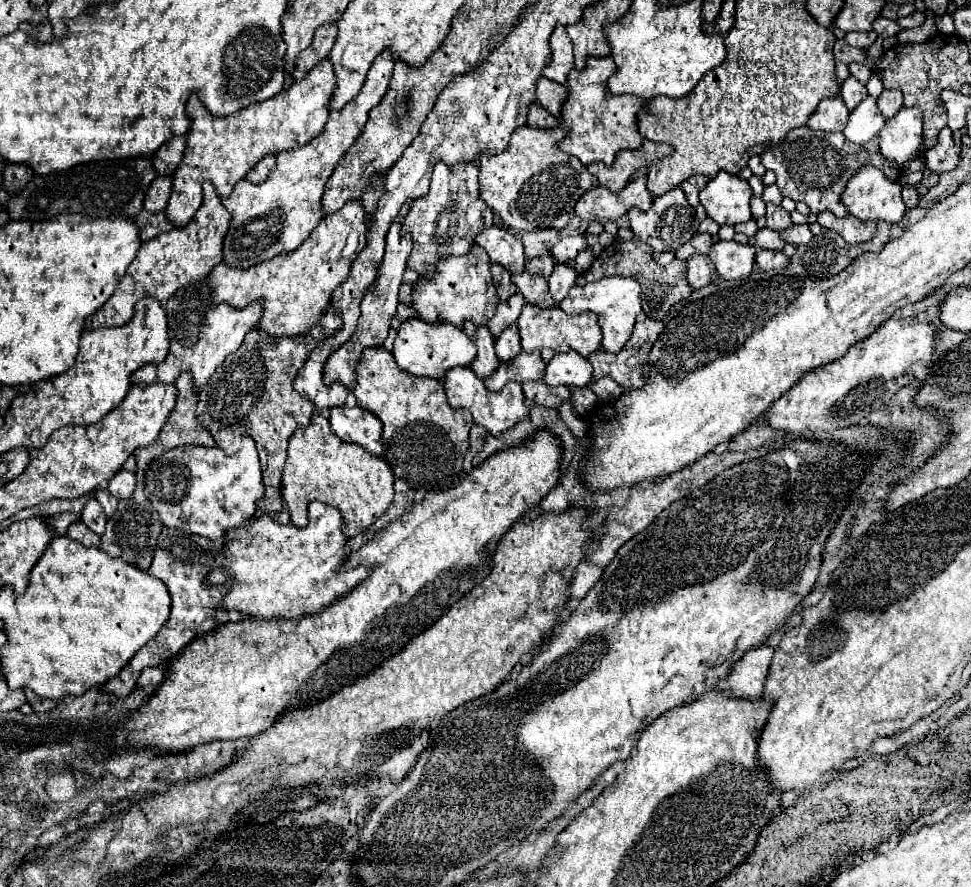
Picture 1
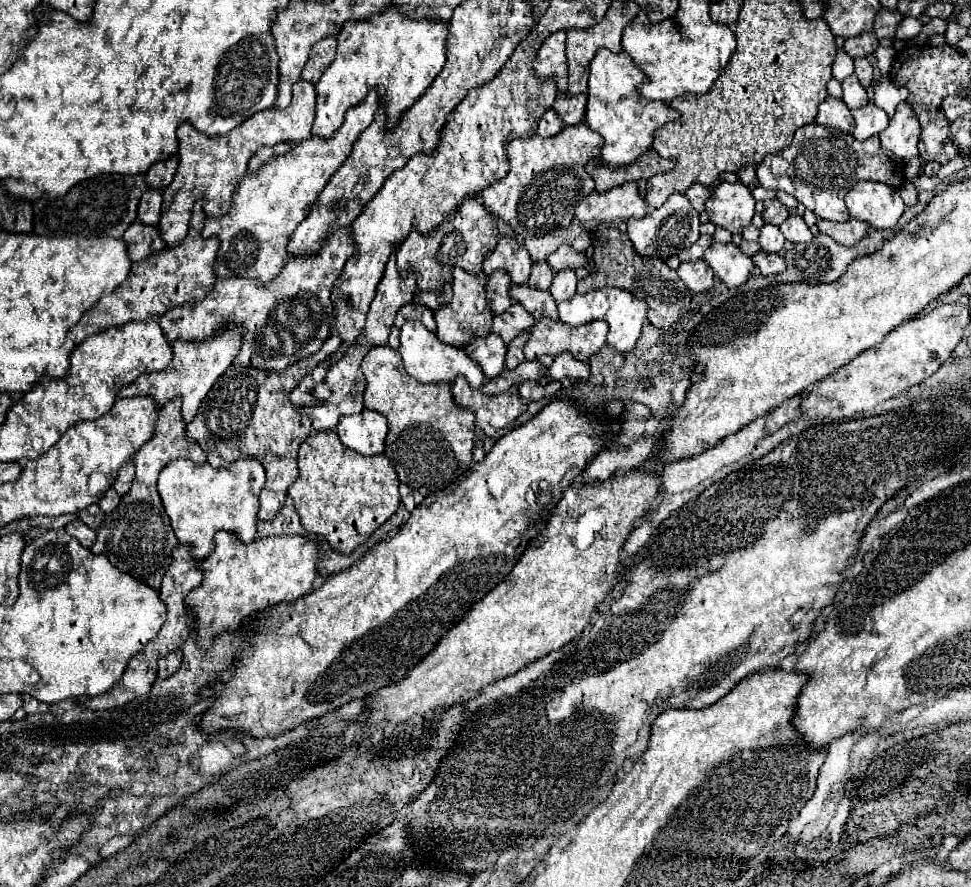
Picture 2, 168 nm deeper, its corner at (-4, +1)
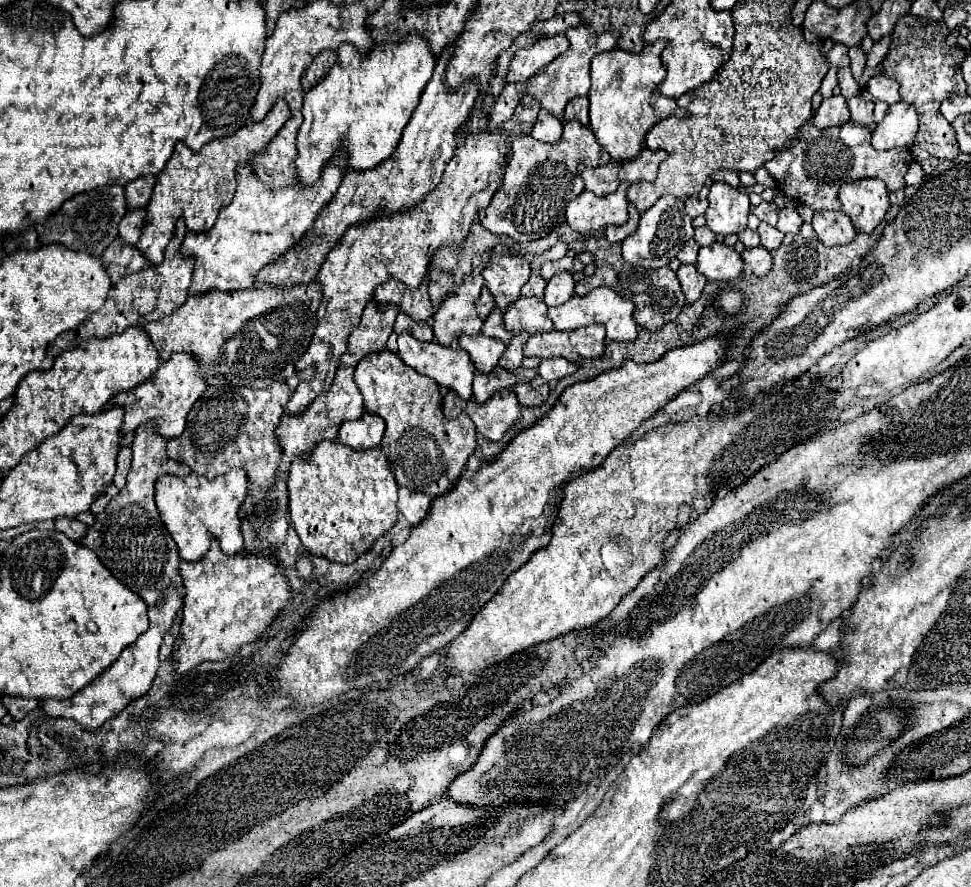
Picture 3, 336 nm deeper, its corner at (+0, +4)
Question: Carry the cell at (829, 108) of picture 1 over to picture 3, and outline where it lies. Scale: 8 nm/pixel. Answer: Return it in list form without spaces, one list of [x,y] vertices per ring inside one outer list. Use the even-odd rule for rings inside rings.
[[[843,95],[823,99],[823,103],[813,119],[815,127],[819,127],[819,129],[831,127],[831,125],[843,125],[847,121],[849,121],[849,109],[847,109],[847,101]]]

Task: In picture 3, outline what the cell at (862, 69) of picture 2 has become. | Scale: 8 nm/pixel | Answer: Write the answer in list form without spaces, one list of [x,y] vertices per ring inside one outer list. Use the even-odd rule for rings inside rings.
[[[849,47],[849,57],[851,57],[851,71],[853,77],[859,79],[863,69],[865,69],[865,53],[861,47]]]

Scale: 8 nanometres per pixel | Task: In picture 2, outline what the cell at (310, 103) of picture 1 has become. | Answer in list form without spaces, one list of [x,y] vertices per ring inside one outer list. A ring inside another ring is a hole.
[[[299,80],[293,86],[293,100],[285,110],[271,108],[253,114],[247,122],[243,122],[243,126],[231,130],[225,136],[209,138],[207,134],[195,130],[191,122],[183,122],[177,128],[179,168],[173,182],[163,192],[163,208],[159,220],[159,230],[167,246],[175,246],[187,236],[191,210],[199,198],[205,198],[203,210],[207,216],[227,214],[233,202],[233,194],[239,188],[243,174],[247,174],[247,164],[251,156],[265,144],[277,144],[277,142],[299,144],[311,138],[313,122],[315,122],[315,84],[307,80]]]

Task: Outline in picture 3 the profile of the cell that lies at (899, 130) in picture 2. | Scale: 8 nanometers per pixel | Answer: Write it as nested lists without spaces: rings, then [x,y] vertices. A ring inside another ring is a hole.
[[[909,103],[889,105],[885,119],[873,131],[873,147],[895,149],[895,147],[911,147],[913,137],[917,133],[917,111]]]

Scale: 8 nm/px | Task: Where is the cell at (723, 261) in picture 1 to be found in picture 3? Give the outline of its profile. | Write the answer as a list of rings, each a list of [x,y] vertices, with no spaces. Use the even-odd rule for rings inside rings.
[[[715,241],[699,249],[697,271],[709,281],[731,281],[743,271],[743,259],[733,247]]]

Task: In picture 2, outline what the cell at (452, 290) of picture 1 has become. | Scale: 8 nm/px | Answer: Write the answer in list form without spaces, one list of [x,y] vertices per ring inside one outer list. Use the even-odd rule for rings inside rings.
[[[461,268],[451,270],[453,274],[453,298],[445,306],[435,310],[435,322],[437,322],[437,338],[451,346],[465,346],[473,336],[483,336],[491,332],[493,312],[487,302],[487,276],[481,272],[469,274]]]

